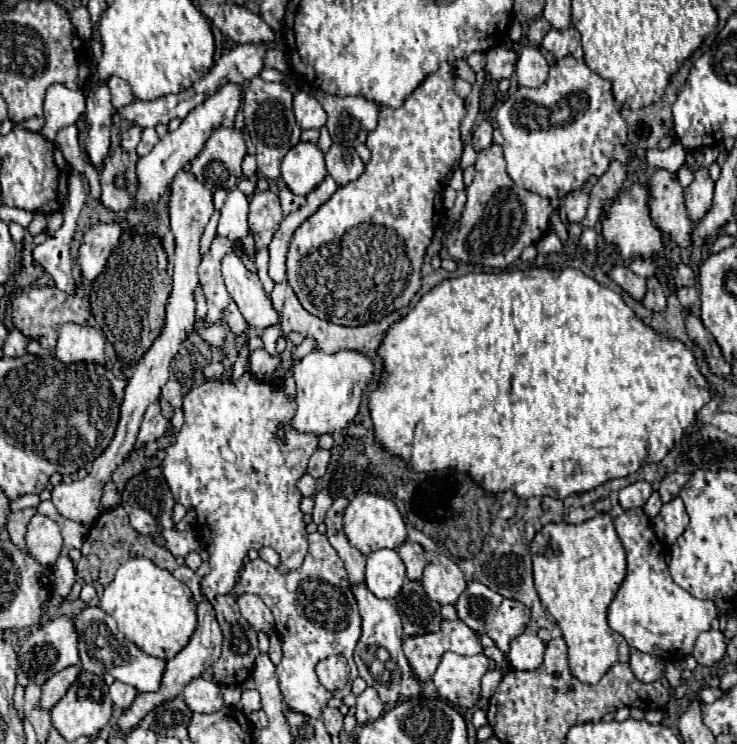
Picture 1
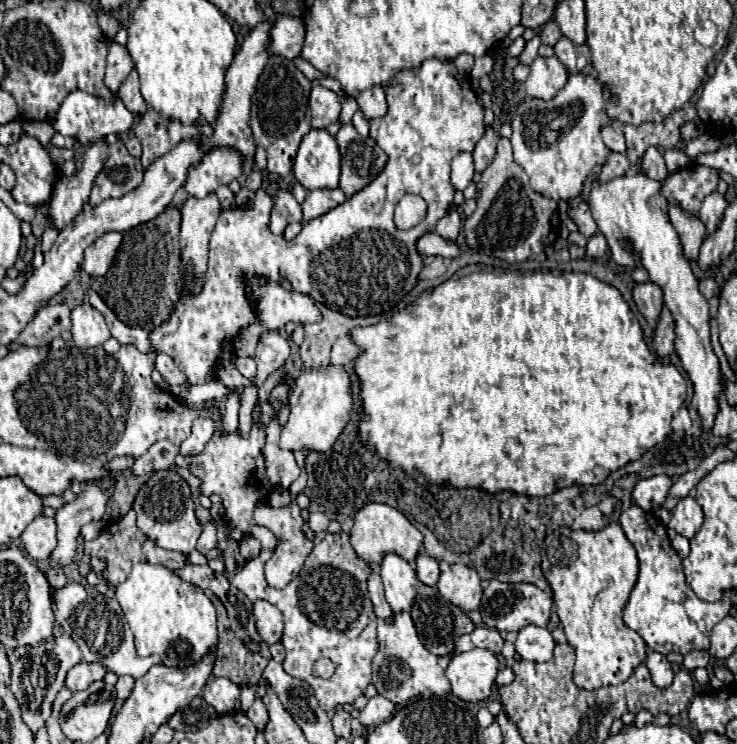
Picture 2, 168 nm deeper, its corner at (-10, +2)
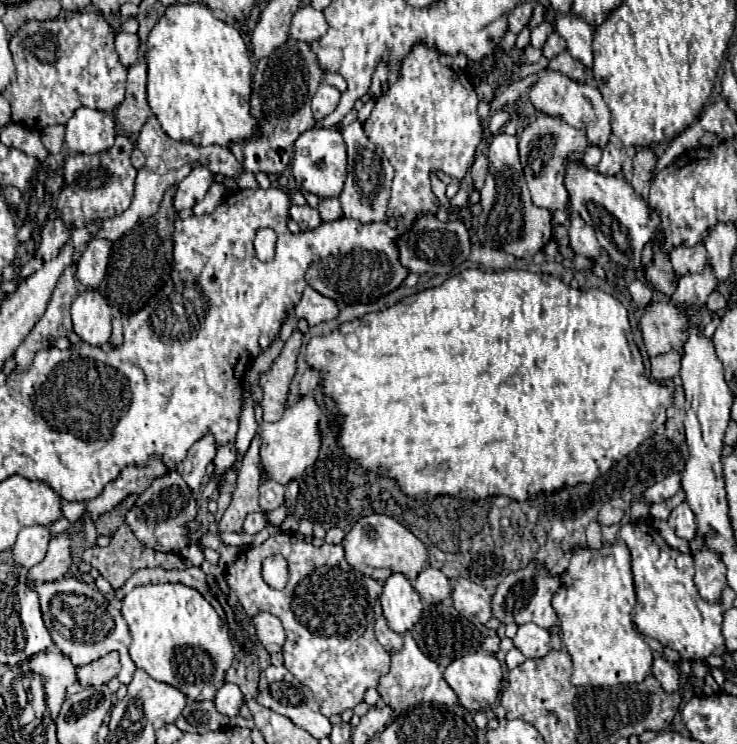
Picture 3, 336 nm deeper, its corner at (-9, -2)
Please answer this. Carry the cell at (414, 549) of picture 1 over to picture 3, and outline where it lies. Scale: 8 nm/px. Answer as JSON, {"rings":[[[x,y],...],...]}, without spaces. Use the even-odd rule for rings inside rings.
{"rings":[[[425,567],[411,585],[419,593],[419,597],[429,605],[441,603],[451,597],[451,581],[443,575],[443,571],[433,567]]]}

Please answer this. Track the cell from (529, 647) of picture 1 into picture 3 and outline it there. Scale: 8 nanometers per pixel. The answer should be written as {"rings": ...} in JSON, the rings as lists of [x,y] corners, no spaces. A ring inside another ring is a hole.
{"rings":[[[525,623],[519,627],[517,635],[513,637],[515,647],[531,659],[543,657],[551,651],[551,641],[549,641],[549,631],[535,625],[535,623]]]}

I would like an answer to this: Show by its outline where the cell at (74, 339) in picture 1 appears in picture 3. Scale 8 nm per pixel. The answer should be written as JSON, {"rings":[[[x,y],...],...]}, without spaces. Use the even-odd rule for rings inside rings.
{"rings":[[[83,291],[71,307],[75,333],[89,345],[103,345],[111,337],[111,305],[95,291]]]}

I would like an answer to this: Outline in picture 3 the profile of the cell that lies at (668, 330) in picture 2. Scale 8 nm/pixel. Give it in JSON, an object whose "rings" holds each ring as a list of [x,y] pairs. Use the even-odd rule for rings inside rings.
{"rings":[[[669,351],[667,355],[651,359],[651,377],[655,381],[675,379],[679,375],[679,367],[681,367],[681,355],[677,351]]]}

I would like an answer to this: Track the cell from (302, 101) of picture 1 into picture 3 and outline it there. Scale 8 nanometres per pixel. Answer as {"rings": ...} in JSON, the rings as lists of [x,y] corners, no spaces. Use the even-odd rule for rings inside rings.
{"rings":[[[321,85],[321,87],[317,89],[317,93],[313,95],[313,101],[311,101],[315,121],[319,121],[319,119],[323,119],[325,115],[333,113],[335,107],[337,107],[337,103],[339,103],[339,97],[341,97],[341,93],[337,91],[337,87]]]}

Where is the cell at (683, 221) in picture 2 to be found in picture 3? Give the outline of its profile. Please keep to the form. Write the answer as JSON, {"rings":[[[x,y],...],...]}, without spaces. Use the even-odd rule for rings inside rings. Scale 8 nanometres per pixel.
{"rings":[[[697,243],[695,247],[677,247],[671,253],[671,267],[675,273],[675,279],[695,273],[695,271],[703,271],[703,267],[707,265],[707,251],[703,243]]]}

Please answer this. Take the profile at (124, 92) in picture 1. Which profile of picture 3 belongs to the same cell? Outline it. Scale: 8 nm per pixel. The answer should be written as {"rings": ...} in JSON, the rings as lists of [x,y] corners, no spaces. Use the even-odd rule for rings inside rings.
{"rings":[[[139,61],[129,67],[127,75],[127,93],[123,103],[117,107],[115,117],[125,135],[137,135],[145,121],[153,115],[147,103],[147,63]]]}

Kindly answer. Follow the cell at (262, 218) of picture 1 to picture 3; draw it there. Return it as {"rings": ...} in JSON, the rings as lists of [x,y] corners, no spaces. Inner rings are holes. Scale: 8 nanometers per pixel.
{"rings":[[[291,205],[289,213],[291,213],[291,219],[299,223],[301,231],[315,229],[315,227],[319,227],[319,225],[321,225],[321,221],[323,221],[323,219],[321,219],[321,215],[319,215],[319,211],[317,211],[317,209],[313,209],[313,207],[309,207],[309,205],[303,205],[303,207]]]}

